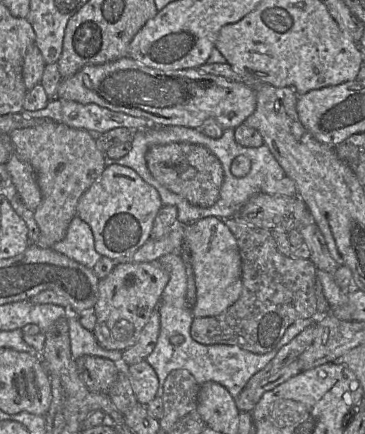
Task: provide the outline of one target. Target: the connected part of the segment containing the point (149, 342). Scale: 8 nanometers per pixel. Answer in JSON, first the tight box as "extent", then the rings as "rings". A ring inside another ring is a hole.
{"extent":[122,308,160,365],"rings":[[[155,308],[143,327],[137,342],[122,351],[122,362],[126,365],[139,363],[154,350],[160,333],[160,312]]]}

